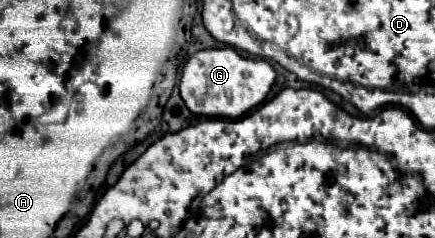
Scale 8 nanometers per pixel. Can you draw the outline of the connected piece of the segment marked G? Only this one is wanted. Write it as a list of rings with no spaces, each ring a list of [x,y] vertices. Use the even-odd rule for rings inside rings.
[[[227,46],[195,52],[183,66],[179,94],[193,114],[239,118],[265,100],[273,82],[275,70],[267,60],[243,58],[237,50]]]

